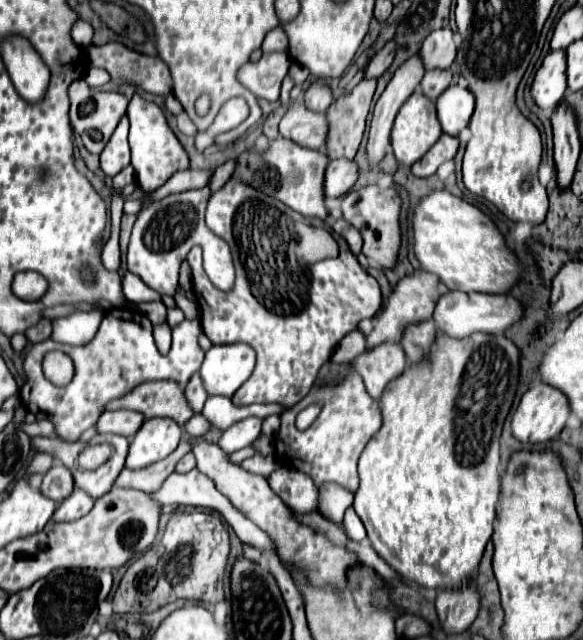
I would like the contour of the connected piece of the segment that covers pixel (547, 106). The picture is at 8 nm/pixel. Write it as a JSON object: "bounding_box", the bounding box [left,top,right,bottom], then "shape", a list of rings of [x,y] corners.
{"bounding_box":[530,50,566,118],"shape":[[[562,50],[550,52],[534,76],[530,94],[536,106],[542,108],[544,114],[550,118],[556,104],[562,102],[564,92],[566,92],[566,54]]]}

